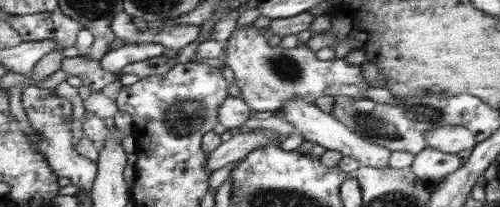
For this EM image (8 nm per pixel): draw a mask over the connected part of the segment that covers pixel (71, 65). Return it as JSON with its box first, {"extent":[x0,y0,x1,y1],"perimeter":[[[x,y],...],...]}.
{"extent":[61,56,119,92],"perimeter":[[[83,56],[65,57],[61,70],[67,76],[76,76],[83,81],[92,92],[97,92],[105,86],[119,79],[119,75],[107,72],[101,68],[101,63],[96,60],[86,59]]]}

